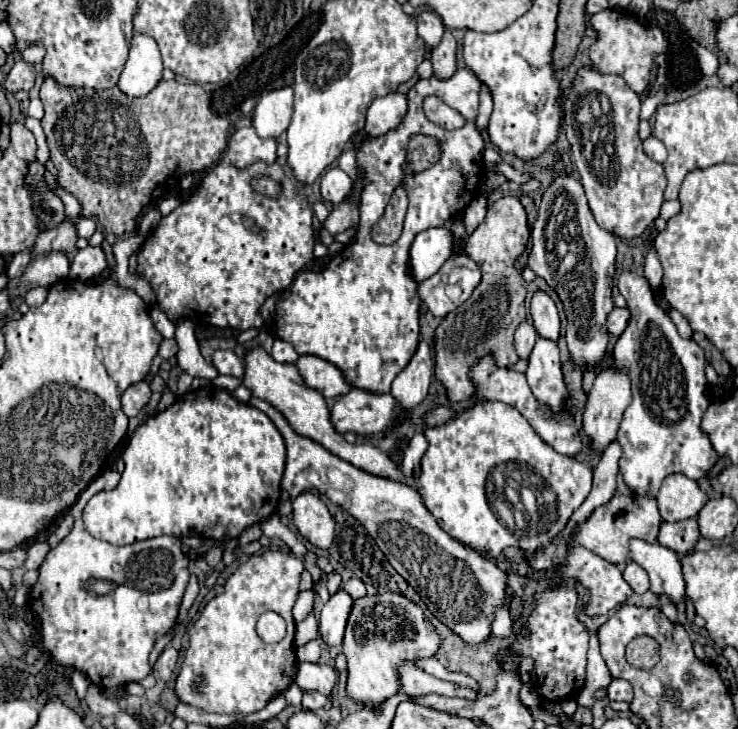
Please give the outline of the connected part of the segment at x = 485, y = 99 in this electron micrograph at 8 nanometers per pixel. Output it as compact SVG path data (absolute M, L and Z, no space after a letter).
M487 86L481 88L481 104L479 104L479 114L477 114L477 120L475 120L475 126L483 132L487 128L487 122L489 122L489 116L491 116L491 108L493 108L493 102L491 102L491 92Z

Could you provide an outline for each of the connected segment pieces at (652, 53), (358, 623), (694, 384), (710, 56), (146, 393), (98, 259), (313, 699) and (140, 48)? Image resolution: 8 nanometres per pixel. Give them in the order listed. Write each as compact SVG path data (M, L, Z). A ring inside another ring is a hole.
M603 10L591 16L591 28L597 32L597 38L589 50L591 64L597 72L621 76L631 90L641 94L651 80L651 68L657 54L667 50L667 40L659 28L649 28L641 24L635 16L617 12L617 10Z
M385 592L379 594L379 602L375 602L369 596L355 600L343 638L343 654L347 656L349 666L349 678L347 678L349 698L359 700L367 706L375 706L387 700L399 688L397 666L403 660L413 662L415 658L433 656L437 648L439 648L439 636L425 620L421 608L411 600L407 600L405 596Z
M625 270L619 276L617 288L627 300L631 320L613 348L613 366L629 374L633 388L633 402L625 410L617 434L617 442L623 448L619 470L635 494L655 498L667 476L679 472L699 480L719 460L709 438L699 428L709 408L703 372L705 356L693 340L677 334L671 318L655 304L645 276Z
M691 42L691 46L693 46L695 54L697 54L701 72L705 72L705 76L713 76L713 74L717 74L717 70L719 70L719 58L717 58L713 52L709 52L707 48L699 46L697 42Z
M139 382L139 384L129 386L123 392L123 412L125 412L125 416L129 416L129 418L137 416L147 406L149 398L151 398L151 388L149 388L147 382Z
M87 246L77 252L71 262L69 276L77 280L89 280L107 268L107 258L101 246Z
M303 692L303 708L305 710L317 710L323 708L327 702L327 696L319 694L319 692Z
M135 32L127 64L119 78L119 88L131 98L147 96L161 80L161 70L161 54L155 40L147 34Z

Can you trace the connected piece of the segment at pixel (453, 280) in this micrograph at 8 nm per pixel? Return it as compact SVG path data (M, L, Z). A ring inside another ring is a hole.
M463 252L453 254L435 276L421 282L417 294L433 316L443 318L459 308L473 294L479 282L479 264L475 264L475 260Z

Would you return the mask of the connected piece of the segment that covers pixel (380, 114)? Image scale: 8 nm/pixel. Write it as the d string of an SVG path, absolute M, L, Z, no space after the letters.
M387 94L383 98L375 98L367 110L365 132L369 136L383 136L403 122L407 114L407 94Z

